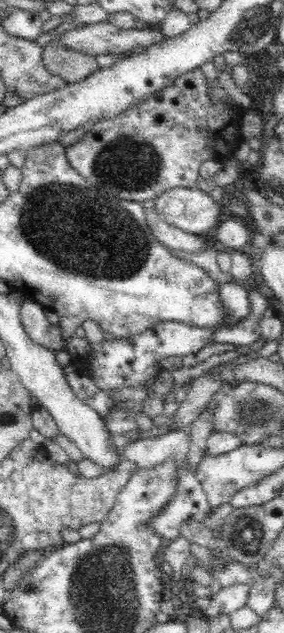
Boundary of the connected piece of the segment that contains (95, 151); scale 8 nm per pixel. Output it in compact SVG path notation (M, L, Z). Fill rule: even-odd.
M196 68L180 75L176 81L148 97L144 103L126 109L122 115L108 117L94 124L91 133L82 134L77 143L66 147L66 156L70 165L84 179L102 191L120 199L142 203L153 200L170 188L198 187L198 169L204 161L222 162L226 157L233 156L245 141L241 134L241 117L245 110L230 96L226 96L223 101L214 100L210 96L206 74Z

